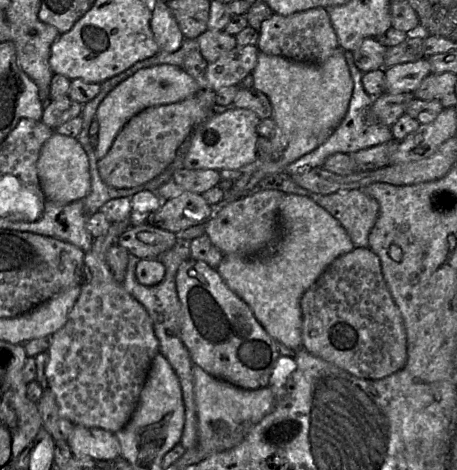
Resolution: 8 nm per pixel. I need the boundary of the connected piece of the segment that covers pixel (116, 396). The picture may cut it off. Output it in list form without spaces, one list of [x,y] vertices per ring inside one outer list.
[[[131,220],[112,223],[108,232],[93,241],[92,248],[85,254],[86,281],[81,285],[81,293],[74,307],[68,315],[65,325],[53,334],[52,343],[48,349],[49,357],[45,368],[48,388],[54,393],[60,414],[69,420],[74,426],[87,428],[100,428],[113,434],[124,428],[130,421],[139,401],[140,393],[145,384],[148,371],[153,358],[159,353],[159,342],[153,330],[153,323],[146,309],[124,288],[123,283],[118,282],[112,274],[107,261],[106,254],[109,248],[117,243],[119,236],[131,226]]]

